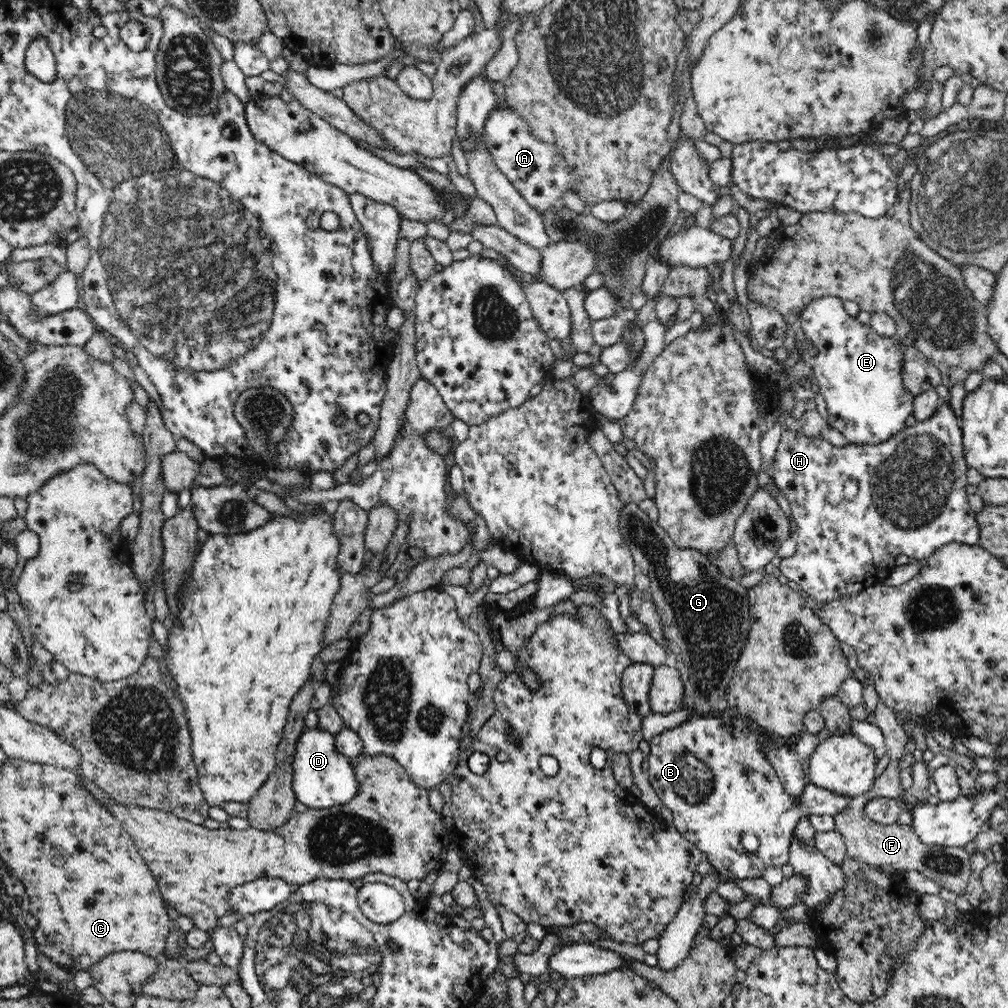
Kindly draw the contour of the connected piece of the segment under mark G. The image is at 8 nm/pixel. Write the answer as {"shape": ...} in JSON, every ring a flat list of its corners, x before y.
{"shape":[[634,503,624,505,619,521,622,537,632,552,637,568,650,579,652,601,660,615,667,646,676,656,677,670,682,673,684,707,693,708,700,716,729,712,726,689,732,681,738,657,748,642,752,628,748,588,741,584,741,579,720,573,720,568,710,561,709,556,698,550,682,550,676,546,666,531,656,521,651,520,638,505]]}

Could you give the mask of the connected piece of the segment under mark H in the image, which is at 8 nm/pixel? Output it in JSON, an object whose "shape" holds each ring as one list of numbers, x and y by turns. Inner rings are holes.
{"shape":[[947,403,940,405,929,419,918,421,915,426,906,426,898,434,879,445,851,443,844,447,836,447,826,439,823,439,823,437,810,438,802,430,792,432,784,428,775,452,771,477,773,484,789,502,792,510,792,525,798,532,798,546,793,556,780,559,779,569,781,574,788,579,788,582,792,581,800,585,814,601,820,604,852,595,878,583,885,583,885,580,896,569,894,567,896,567,898,556,909,556,911,560,917,559,918,562,921,562,923,559,929,559,936,550,950,543,976,545,980,537,980,527,978,527,976,517,974,517,975,512,970,507,969,495,966,493,966,485,968,485,966,471,968,469,969,466,964,456,963,434,960,431,960,426,958,426,952,407]]}

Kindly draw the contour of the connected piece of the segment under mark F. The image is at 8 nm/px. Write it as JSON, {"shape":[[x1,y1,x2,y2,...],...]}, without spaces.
{"shape":[[844,806,844,810,833,815,834,828,845,840,847,856,859,858,866,864,885,868,886,872,902,870,918,870,926,878,934,880,943,889,948,889,957,895,966,894,971,874,970,854,964,848,930,846,922,843,913,825,881,825,871,821,865,810]]}

